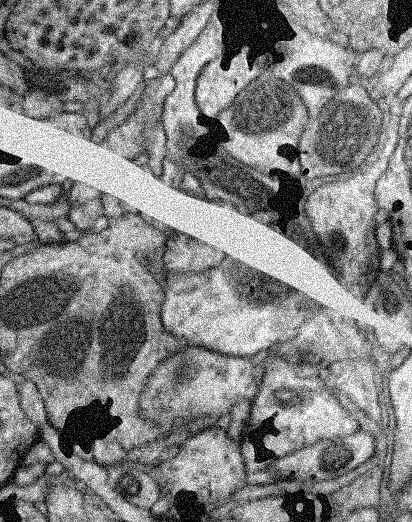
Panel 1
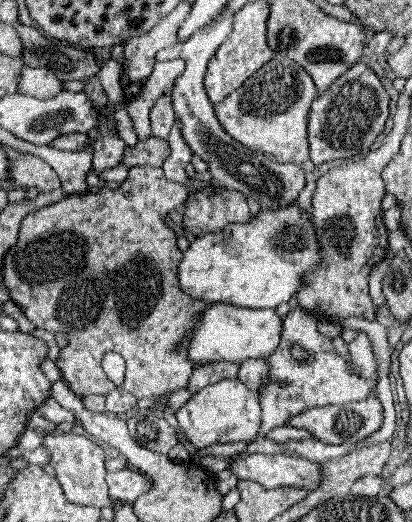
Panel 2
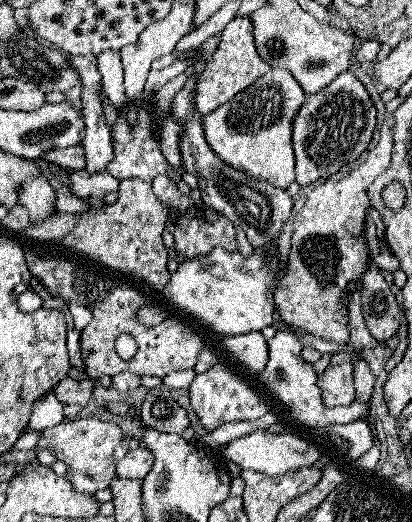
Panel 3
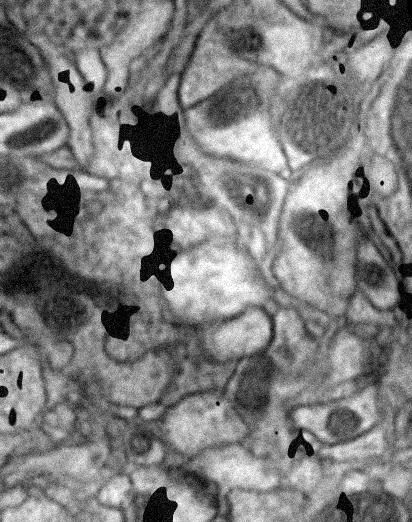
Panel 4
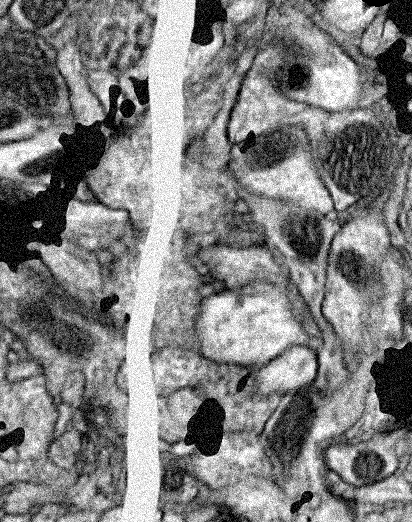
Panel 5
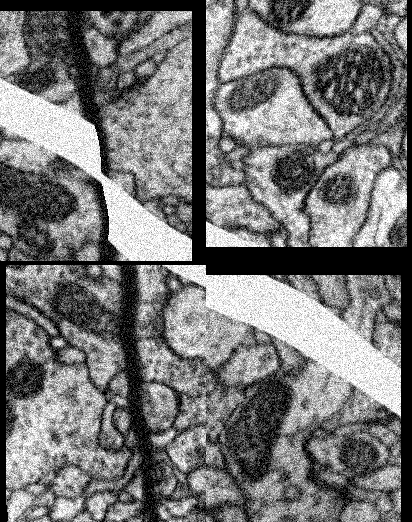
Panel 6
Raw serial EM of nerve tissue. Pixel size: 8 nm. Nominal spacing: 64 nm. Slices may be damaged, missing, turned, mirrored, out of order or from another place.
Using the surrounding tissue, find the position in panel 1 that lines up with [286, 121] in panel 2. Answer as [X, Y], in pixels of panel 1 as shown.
[276, 138]

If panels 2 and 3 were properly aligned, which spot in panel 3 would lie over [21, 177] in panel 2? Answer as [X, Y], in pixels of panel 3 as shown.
[12, 191]

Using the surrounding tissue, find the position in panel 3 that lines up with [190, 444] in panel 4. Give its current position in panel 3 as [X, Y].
[211, 416]

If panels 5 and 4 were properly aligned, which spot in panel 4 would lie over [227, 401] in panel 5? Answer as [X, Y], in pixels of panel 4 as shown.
[187, 364]

